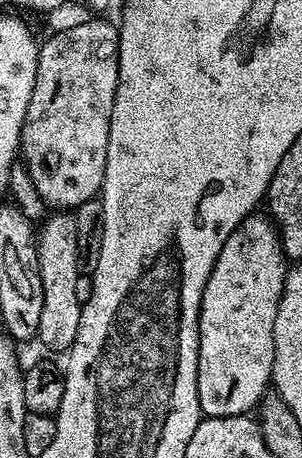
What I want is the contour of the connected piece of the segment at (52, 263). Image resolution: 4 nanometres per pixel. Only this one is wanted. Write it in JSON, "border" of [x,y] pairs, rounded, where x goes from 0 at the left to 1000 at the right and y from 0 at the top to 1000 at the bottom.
{"border":[[[225,463],[162,465],[129,487],[119,548],[126,550],[126,603],[139,611],[139,683],[126,697],[119,738],[159,764],[222,769],[252,749],[272,666],[252,633],[272,592],[258,568],[248,474]]]}

